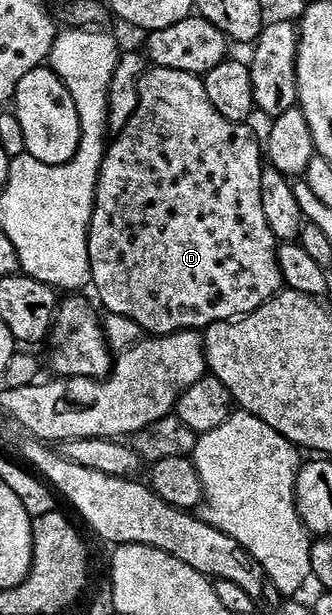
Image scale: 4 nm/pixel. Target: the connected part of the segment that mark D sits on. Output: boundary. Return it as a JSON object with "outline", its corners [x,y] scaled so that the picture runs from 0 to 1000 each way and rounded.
{"outline":[[[473,107],[434,114],[419,128],[413,177],[377,205],[319,234],[310,247],[298,293],[286,302],[286,332],[262,374],[271,465],[286,467],[325,507],[395,517],[458,546],[506,545],[524,538],[608,535],[669,519],[717,519],[810,489],[855,465],[852,446],[834,424],[834,390],[786,341],[786,281],[798,270],[798,246],[783,221],[777,226],[750,208],[744,200],[690,197],[690,190],[666,190],[666,184],[642,177],[602,124],[545,112]]]}

